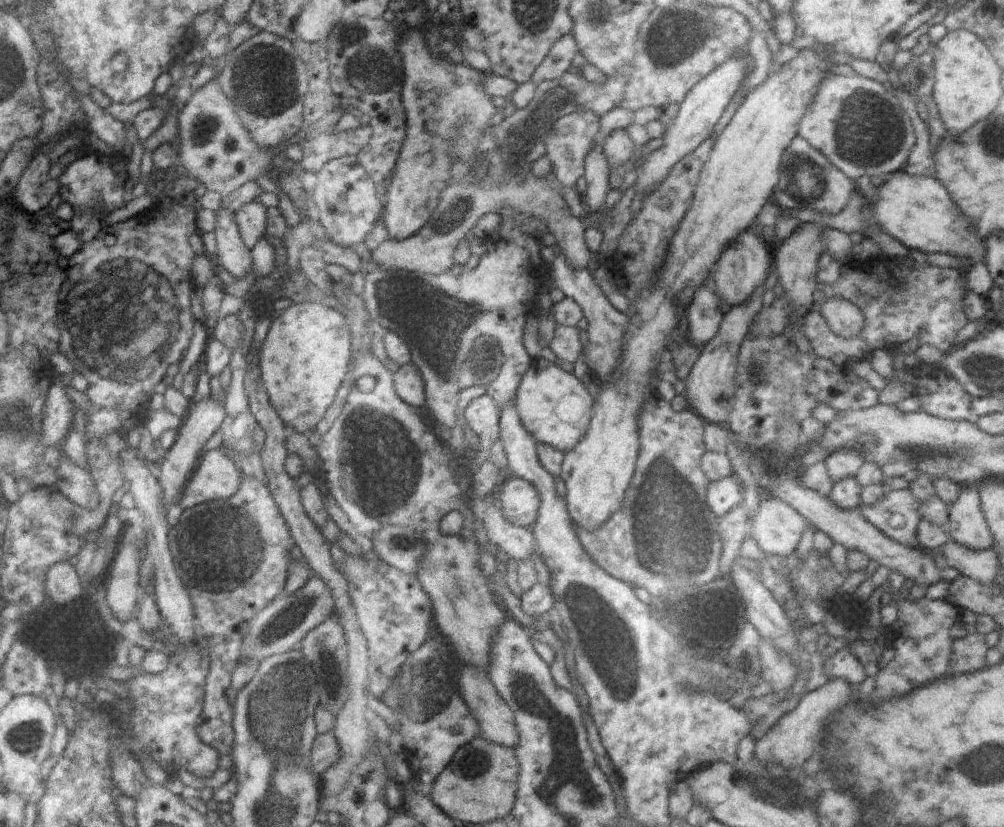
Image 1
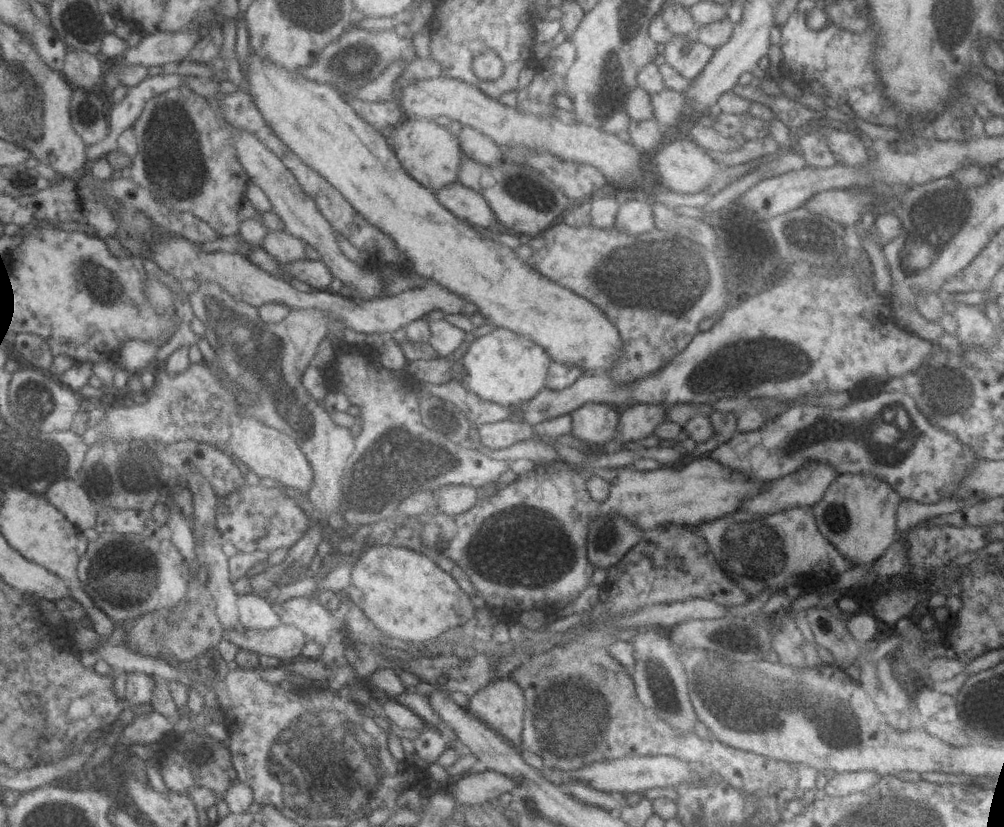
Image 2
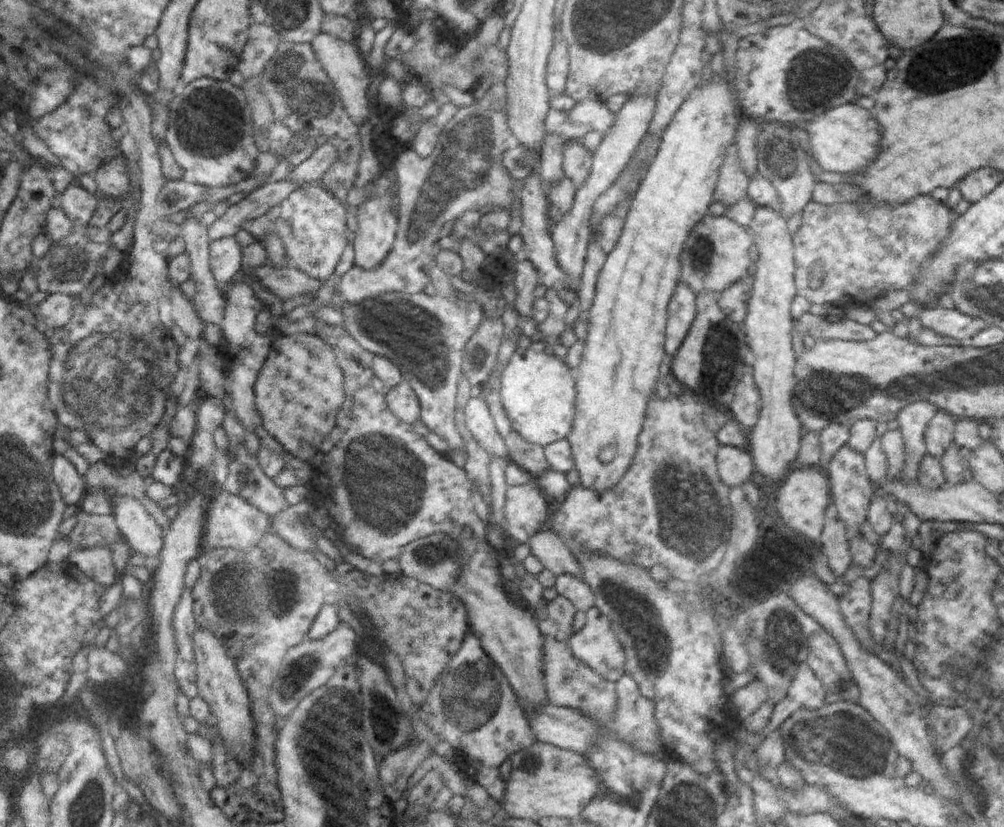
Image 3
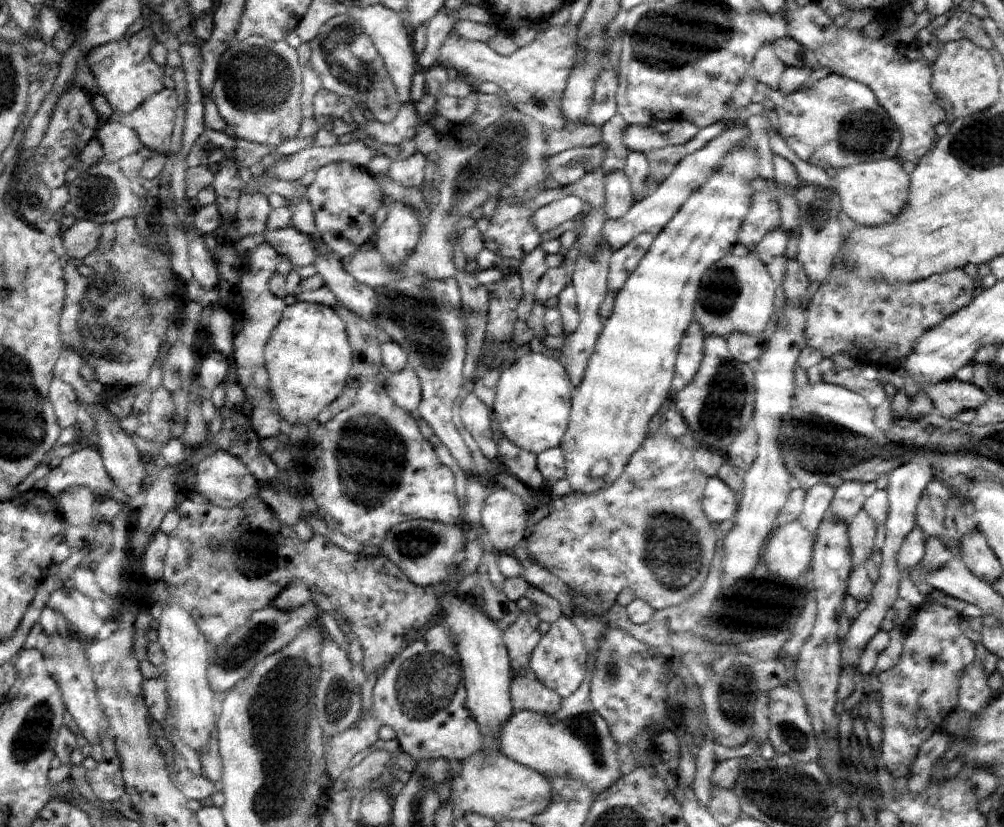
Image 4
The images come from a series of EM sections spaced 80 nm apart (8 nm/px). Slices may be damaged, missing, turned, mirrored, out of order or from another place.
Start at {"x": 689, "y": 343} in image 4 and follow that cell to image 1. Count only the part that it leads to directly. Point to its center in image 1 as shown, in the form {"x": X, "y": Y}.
{"x": 705, "y": 317}

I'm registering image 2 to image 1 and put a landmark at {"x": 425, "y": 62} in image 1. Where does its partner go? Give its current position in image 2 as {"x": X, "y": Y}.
{"x": 142, "y": 410}

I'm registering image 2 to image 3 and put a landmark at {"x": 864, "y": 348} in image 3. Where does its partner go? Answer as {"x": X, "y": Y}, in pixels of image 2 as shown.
{"x": 577, "y": 53}

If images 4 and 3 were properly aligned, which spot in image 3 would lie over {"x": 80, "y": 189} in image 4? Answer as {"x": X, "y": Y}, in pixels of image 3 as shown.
{"x": 50, "y": 259}

